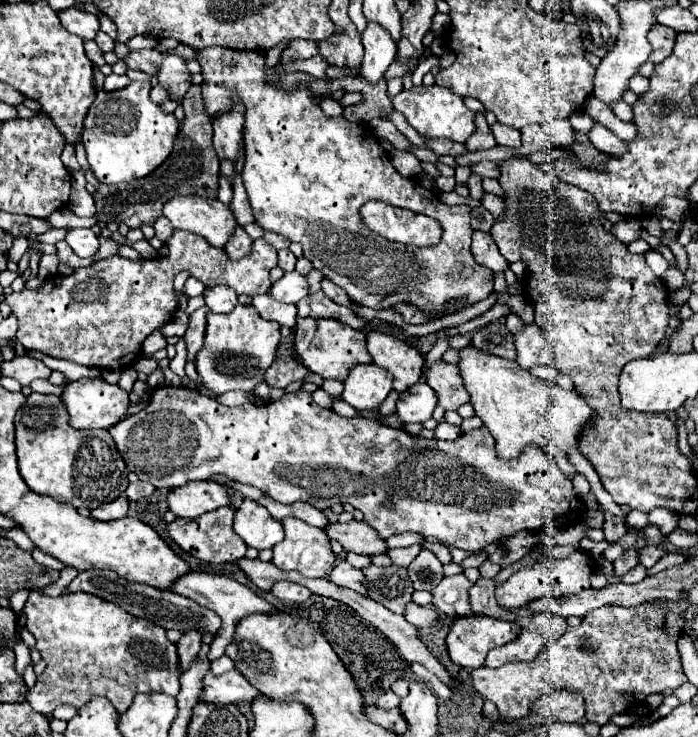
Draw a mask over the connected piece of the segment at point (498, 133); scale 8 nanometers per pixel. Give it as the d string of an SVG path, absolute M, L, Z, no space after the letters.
M494 123L492 125L492 133L494 133L498 145L506 145L506 147L520 147L522 145L520 131L516 131L512 127L504 127L500 123Z

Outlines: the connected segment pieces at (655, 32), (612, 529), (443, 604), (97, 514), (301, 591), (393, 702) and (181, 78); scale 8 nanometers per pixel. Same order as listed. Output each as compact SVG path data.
M656 23L650 29L650 33L648 33L648 41L652 45L650 61L652 63L660 63L660 61L664 61L672 53L672 47L674 47L674 41L676 41L676 31Z
M604 511L604 525L602 525L602 529L604 529L606 541L610 541L610 543L614 543L616 539L620 539L626 533L624 519L612 515L610 511Z
M460 573L452 577L444 577L432 591L432 605L450 615L450 617L468 617L472 615L470 603L468 603L468 589L470 581Z
M118 497L112 503L104 503L98 509L92 511L92 517L98 521L114 521L114 519L122 519L128 513L128 499L126 497Z
M278 581L272 587L272 595L284 601L292 601L292 603L302 603L310 597L310 589L306 589L304 585L298 583L290 583L290 581Z
M386 691L380 695L380 699L376 701L376 707L388 709L388 707L398 707L400 705L400 697L394 691Z
M168 55L158 71L158 81L172 95L172 99L182 99L192 87L192 75L186 67L186 59L180 55Z

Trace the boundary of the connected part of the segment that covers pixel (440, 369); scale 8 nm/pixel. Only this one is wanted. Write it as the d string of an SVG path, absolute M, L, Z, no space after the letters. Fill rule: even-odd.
M438 359L426 369L426 383L436 391L438 405L442 405L446 411L456 411L460 405L470 401L470 393L464 387L458 365Z

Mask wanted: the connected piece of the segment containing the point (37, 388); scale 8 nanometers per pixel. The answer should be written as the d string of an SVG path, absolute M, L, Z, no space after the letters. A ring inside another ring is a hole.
M65 378L65 380L62 382L61 385L55 386L52 385L48 380L37 379L32 382L32 391L42 393L42 394L54 394L54 395L61 396L64 387L69 382L70 381Z

